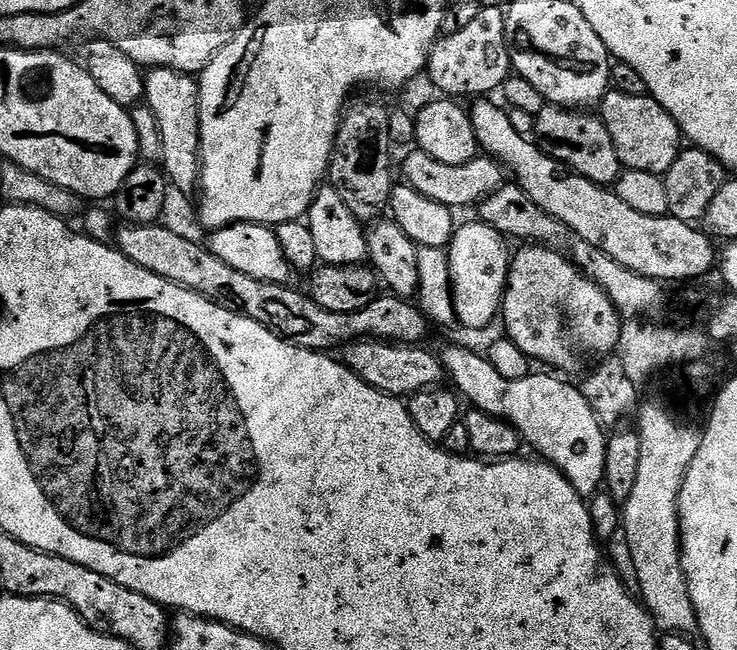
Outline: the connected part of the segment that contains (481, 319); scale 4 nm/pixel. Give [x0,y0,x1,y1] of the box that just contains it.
[447,222,510,328]

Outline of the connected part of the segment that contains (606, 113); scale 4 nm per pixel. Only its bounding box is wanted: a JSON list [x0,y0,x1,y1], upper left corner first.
[598,90,682,176]

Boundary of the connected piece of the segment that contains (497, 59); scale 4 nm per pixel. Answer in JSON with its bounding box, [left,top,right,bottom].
[426,7,513,98]

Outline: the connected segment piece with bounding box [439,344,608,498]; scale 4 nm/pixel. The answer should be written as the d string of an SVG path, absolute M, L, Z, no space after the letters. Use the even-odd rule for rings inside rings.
M452 344L449 346L445 352L441 351L439 353L439 358L441 364L444 365L444 371L446 373L447 379L450 381L452 379L451 387L455 389L457 393L465 401L468 400L472 403L471 407L478 412L485 412L486 414L490 414L491 416L497 416L499 420L505 420L510 426L514 426L516 428L516 432L520 435L521 441L525 445L528 444L530 447L536 451L535 455L537 457L543 458L547 463L553 464L555 468L557 468L564 477L570 482L570 486L574 486L574 490L577 494L585 498L591 498L597 493L601 491L602 485L604 483L604 471L606 470L606 446L608 445L608 436L606 435L606 428L603 424L600 423L600 420L596 417L594 410L591 408L590 403L583 396L581 389L577 387L576 384L567 384L567 379L561 378L556 374L548 374L552 376L536 376L537 374L530 374L526 378L514 378L511 380L510 378L502 378L502 374L498 374L498 370L494 370L494 366L490 366L490 362L488 361L487 355L481 354L480 356L476 352L471 352L468 348L463 348L460 344Z

